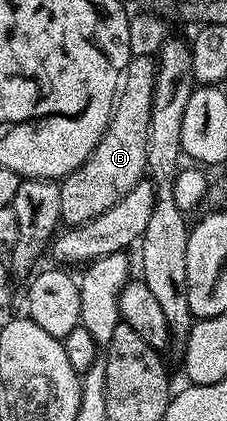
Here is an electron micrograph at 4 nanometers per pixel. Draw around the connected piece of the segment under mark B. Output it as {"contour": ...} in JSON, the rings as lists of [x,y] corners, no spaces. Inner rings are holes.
{"contour":[[[130,55],[127,66],[121,75],[117,87],[117,99],[113,101],[113,117],[109,120],[103,138],[95,146],[85,163],[77,167],[71,175],[60,181],[61,186],[61,219],[66,225],[76,226],[85,224],[91,218],[103,214],[127,190],[131,190],[142,180],[147,172],[147,130],[151,126],[151,102],[153,101],[153,87],[157,77],[157,61],[153,56]]]}

